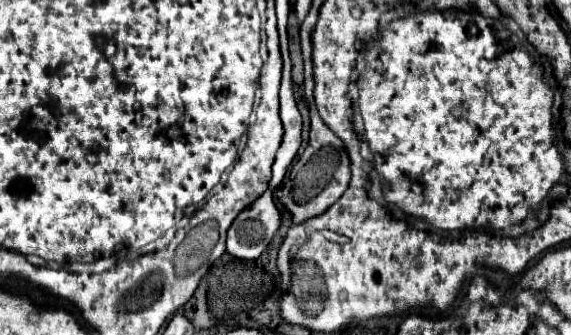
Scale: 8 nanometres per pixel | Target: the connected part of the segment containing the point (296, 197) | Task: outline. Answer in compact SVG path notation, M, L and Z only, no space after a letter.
M311 58L305 60L305 96L309 102L309 112L311 112L311 134L309 134L309 146L305 148L303 156L297 160L297 164L291 168L289 176L283 180L283 186L275 192L279 200L287 206L287 210L293 214L293 224L299 224L311 216L317 216L325 212L333 202L337 202L343 192L347 190L351 182L351 160L349 154L343 146L343 140L335 136L323 118L319 118L319 112L315 110L315 78L313 78L313 62Z

